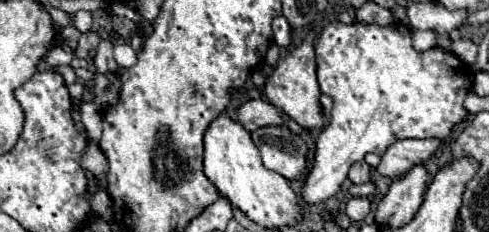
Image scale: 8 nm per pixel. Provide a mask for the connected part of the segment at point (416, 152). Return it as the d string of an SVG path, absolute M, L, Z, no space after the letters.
M403 139L389 145L389 149L381 155L381 163L377 165L377 173L385 177L399 177L409 171L413 165L427 161L437 149L439 139Z

